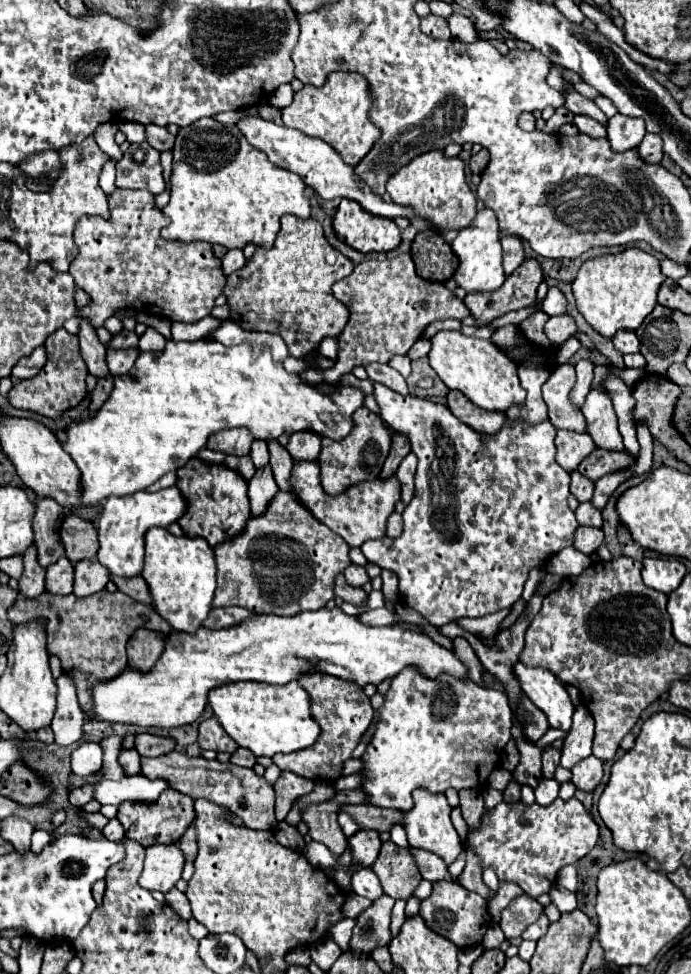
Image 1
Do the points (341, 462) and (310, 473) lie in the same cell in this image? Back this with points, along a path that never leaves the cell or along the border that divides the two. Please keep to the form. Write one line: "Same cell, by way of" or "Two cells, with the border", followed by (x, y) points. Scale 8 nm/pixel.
Two cells, with the border (318, 460), (321, 467), (322, 487), (330, 495), (343, 493), (352, 485), (360, 484), (362, 481), (379, 478)

